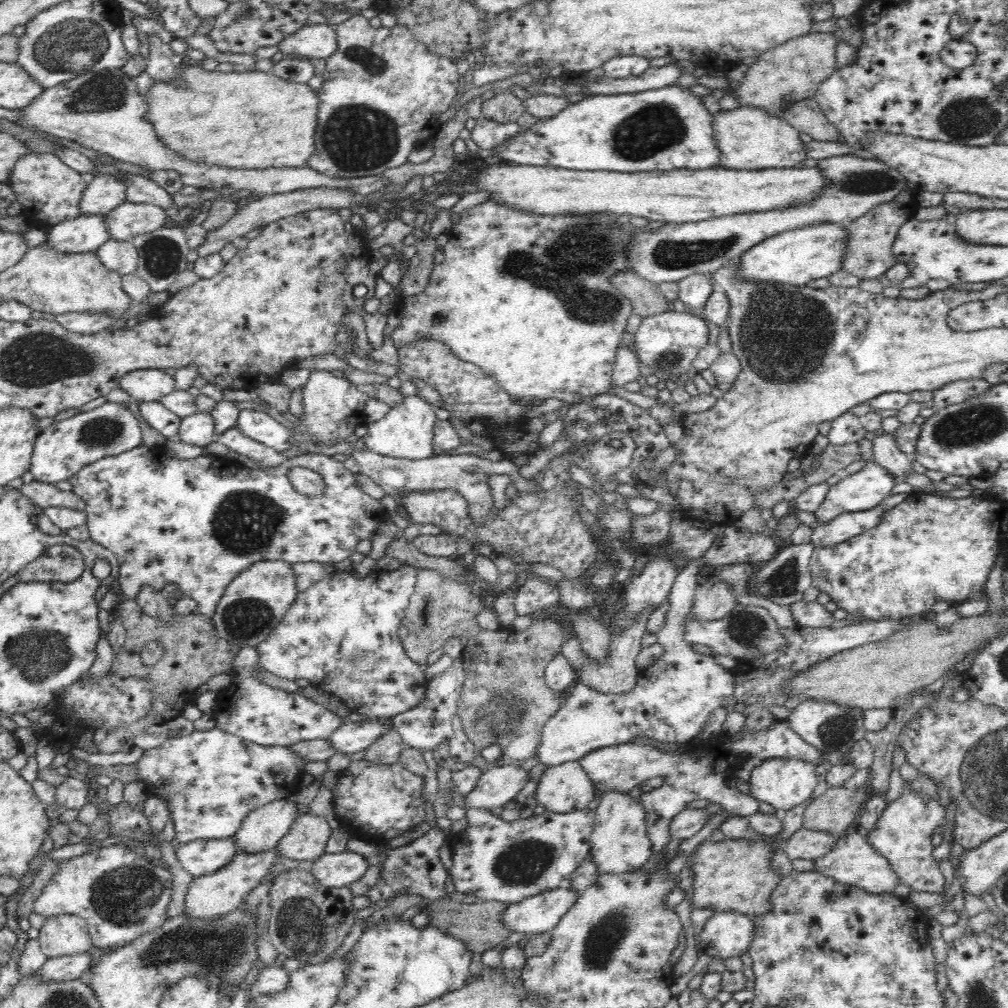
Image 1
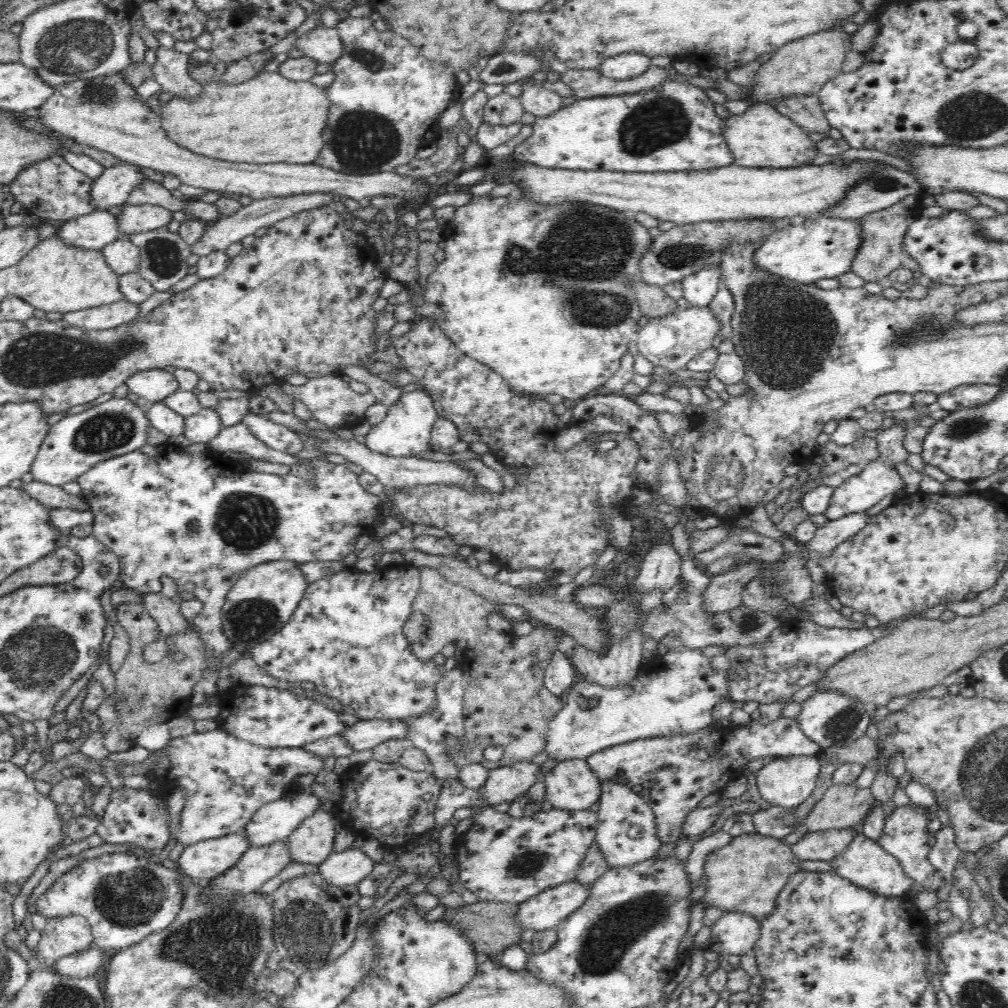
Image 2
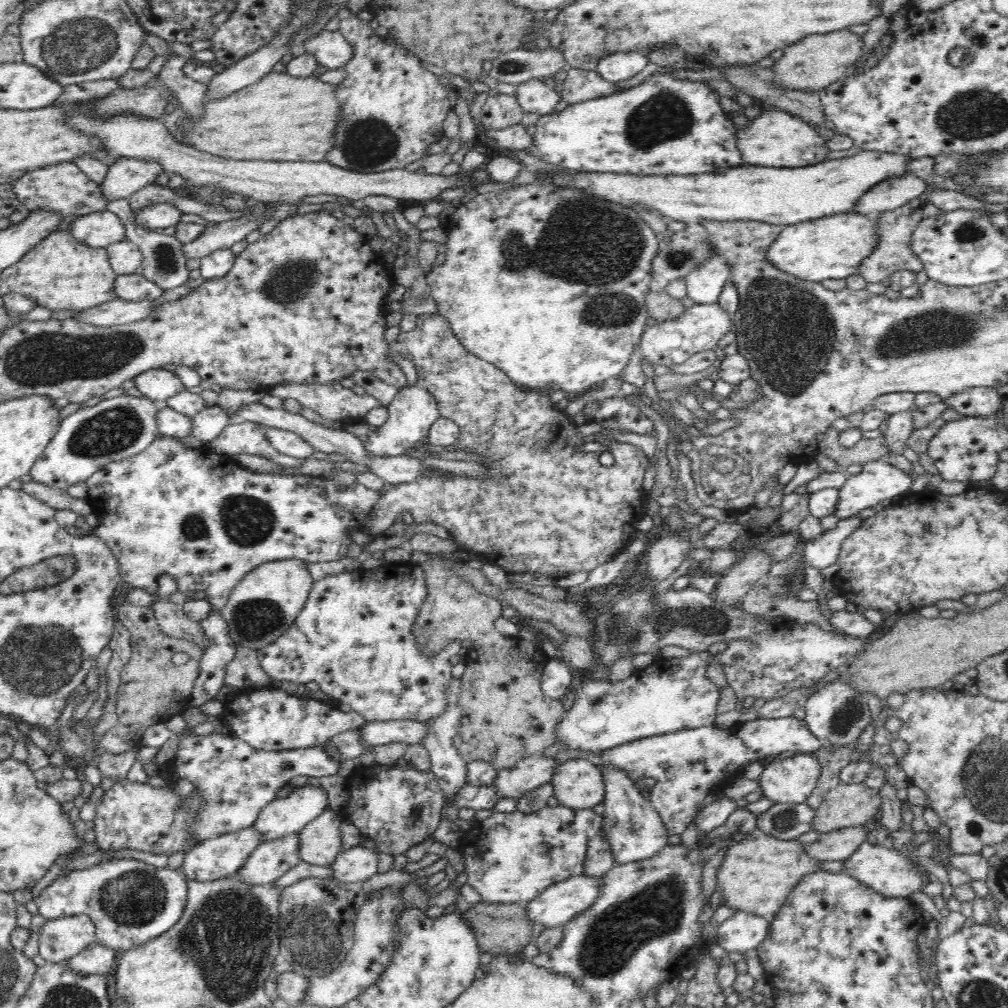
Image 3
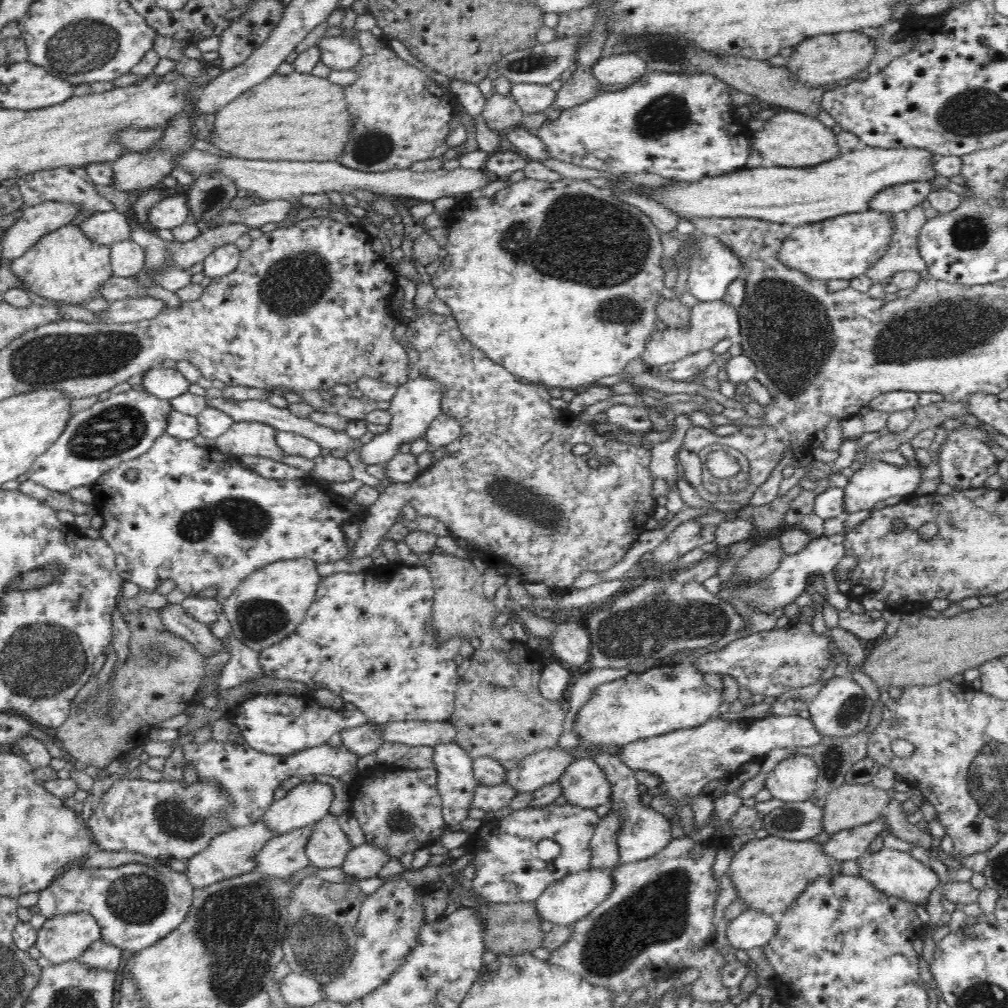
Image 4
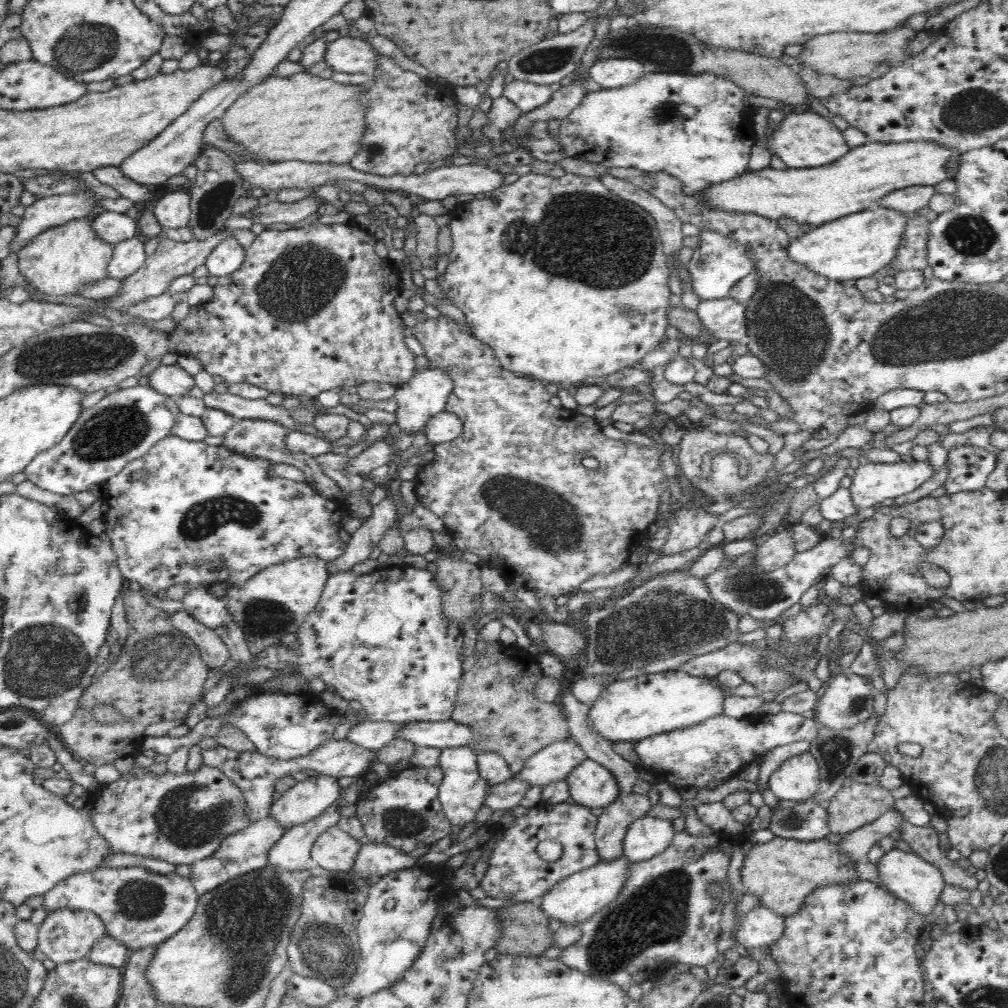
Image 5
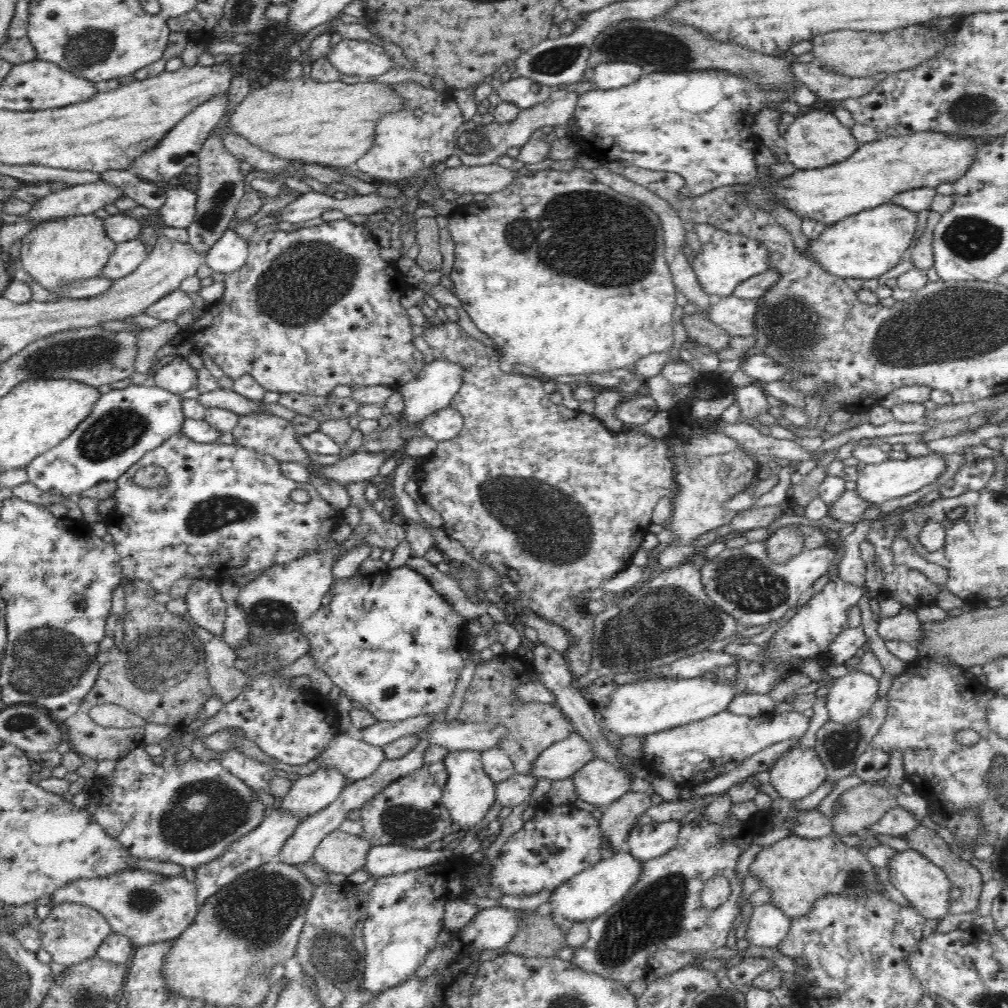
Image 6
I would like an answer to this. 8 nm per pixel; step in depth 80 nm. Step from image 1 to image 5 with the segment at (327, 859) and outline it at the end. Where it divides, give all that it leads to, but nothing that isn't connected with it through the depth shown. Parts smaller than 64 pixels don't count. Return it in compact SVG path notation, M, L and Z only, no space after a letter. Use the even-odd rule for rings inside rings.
M366 843L356 854L351 870L356 878L368 880L371 876L383 877L389 872L412 868L419 859L386 844Z

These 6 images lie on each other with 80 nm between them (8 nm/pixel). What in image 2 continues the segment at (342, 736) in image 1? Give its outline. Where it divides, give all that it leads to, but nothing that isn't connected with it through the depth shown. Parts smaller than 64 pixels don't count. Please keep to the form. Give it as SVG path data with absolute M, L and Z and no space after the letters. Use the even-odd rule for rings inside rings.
M358 720L339 735L360 752L374 748L386 740L407 738L408 725L403 720Z

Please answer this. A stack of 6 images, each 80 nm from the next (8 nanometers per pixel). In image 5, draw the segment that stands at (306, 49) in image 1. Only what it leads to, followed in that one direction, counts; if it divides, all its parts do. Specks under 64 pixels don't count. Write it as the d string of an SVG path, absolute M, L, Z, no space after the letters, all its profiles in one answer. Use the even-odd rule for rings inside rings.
M344 37L328 43L324 61L335 72L373 74L378 68L378 52L360 38Z

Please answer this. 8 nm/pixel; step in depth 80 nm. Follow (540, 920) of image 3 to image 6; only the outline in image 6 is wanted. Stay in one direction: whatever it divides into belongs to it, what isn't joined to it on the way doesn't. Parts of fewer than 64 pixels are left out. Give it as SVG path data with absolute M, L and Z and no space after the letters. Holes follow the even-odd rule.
M626 849L620 850L609 859L597 862L592 868L579 872L564 884L557 886L543 909L549 914L560 914L573 922L590 921L624 899L627 892L635 886L642 871L641 860L632 856Z

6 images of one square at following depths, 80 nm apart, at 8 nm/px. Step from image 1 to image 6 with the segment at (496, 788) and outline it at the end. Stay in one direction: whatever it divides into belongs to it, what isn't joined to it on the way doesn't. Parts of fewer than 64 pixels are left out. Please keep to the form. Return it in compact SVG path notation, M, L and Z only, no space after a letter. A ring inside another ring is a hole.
M571 730L564 739L543 750L532 765L530 775L548 780L564 780L595 759L591 746L581 734Z

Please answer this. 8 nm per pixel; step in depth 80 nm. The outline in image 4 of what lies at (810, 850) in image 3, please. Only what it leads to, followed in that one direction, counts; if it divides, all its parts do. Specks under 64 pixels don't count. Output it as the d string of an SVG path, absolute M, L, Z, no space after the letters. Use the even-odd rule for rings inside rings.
M882 815L876 821L868 824L832 833L821 850L826 856L831 856L836 860L854 860L862 856L863 852L868 851L874 838L884 835L886 832L888 832L887 820Z

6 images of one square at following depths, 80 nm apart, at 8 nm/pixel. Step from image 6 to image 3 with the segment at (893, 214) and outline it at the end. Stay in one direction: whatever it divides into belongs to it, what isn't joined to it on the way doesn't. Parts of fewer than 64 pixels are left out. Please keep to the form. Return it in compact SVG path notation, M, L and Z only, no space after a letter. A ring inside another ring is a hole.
M852 212L823 216L819 219L807 220L798 224L785 225L782 232L772 241L767 250L767 261L771 262L778 270L787 272L796 278L821 282L826 278L846 278L857 272L859 264L873 253L877 245L877 224L866 214Z

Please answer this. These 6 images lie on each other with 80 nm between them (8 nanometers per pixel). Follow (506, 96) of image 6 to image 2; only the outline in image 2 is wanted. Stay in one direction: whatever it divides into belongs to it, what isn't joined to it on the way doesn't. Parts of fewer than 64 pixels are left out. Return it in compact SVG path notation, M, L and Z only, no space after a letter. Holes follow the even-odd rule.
M528 78L528 82L522 86L523 92L519 97L524 111L538 117L551 116L554 112L566 106L567 100L562 96L548 90L548 88L533 84L534 78Z

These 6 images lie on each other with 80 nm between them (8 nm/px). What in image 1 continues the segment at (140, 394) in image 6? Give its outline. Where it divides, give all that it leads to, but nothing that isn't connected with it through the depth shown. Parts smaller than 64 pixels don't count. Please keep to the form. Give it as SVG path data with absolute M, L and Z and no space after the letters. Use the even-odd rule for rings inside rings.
M106 401L101 406L61 421L54 421L37 437L29 471L34 480L55 484L73 477L81 468L107 456L116 456L142 445L145 435L125 404Z

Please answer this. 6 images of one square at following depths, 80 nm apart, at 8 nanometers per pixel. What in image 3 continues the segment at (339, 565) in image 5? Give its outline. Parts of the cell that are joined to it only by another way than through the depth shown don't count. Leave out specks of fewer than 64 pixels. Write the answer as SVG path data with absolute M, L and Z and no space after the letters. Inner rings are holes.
M420 314L415 328L409 332L401 332L399 337L394 341L397 348L403 353L403 356L409 357L414 363L417 372L417 385L423 386L432 396L436 399L437 407L440 414L444 418L453 420L460 429L460 436L456 442L458 450L476 451L478 454L485 454L489 456L492 464L490 467L485 466L489 471L490 478L486 481L480 481L476 477L468 477L467 475L458 475L447 471L437 471L436 474L430 474L430 476L424 476L424 478L418 478L414 482L408 484L392 485L387 492L382 495L376 507L373 509L372 516L369 518L364 534L371 537L373 541L377 536L381 536L384 531L388 530L396 520L396 516L400 512L412 513L414 524L416 526L424 526L427 523L436 523L444 527L459 549L472 551L477 553L478 556L482 556L487 562L496 564L500 568L504 569L507 573L530 572L531 574L544 574L553 580L567 577L575 572L587 572L590 573L594 568L614 560L618 554L626 549L624 544L624 525L628 524L634 527L640 519L644 516L644 505L646 504L648 494L643 490L643 484L645 474L648 468L649 459L646 454L638 446L620 442L618 440L605 439L601 433L594 433L587 437L579 437L576 434L577 425L573 421L572 416L568 416L564 410L559 411L552 405L550 401L550 392L532 392L532 390L526 390L526 388L518 388L497 366L478 358L475 354L468 352L460 341L454 336L451 329L451 324L442 317L442 315L435 314ZM582 442L601 442L609 445L608 451L613 454L614 463L611 466L603 466L598 457L600 451L595 452L578 452L578 449L574 449L576 445L581 445Z

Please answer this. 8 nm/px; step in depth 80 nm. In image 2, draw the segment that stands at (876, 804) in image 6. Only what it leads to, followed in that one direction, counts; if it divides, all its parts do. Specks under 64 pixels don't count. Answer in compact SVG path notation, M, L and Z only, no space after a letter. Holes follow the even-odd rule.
M835 784L812 807L803 824L812 832L859 828L864 817L877 803L870 788Z

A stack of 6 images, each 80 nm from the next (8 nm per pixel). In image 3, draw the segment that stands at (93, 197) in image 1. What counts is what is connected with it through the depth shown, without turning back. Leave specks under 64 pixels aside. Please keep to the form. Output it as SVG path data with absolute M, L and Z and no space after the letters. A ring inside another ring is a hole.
M120 157L108 168L106 178L99 184L99 189L108 201L129 198L144 186L154 184L162 172L164 169L158 163Z

